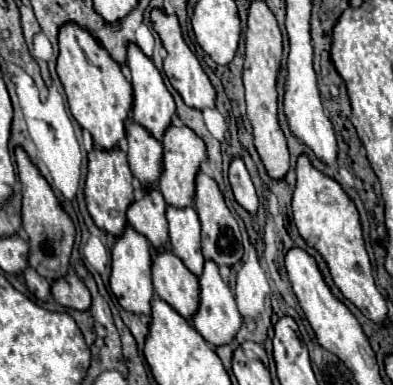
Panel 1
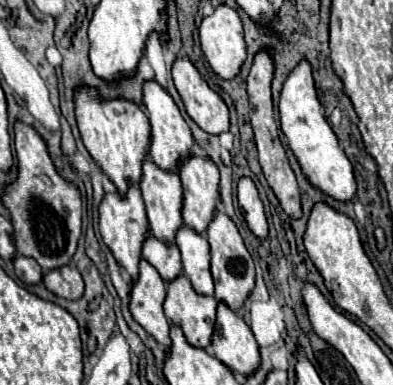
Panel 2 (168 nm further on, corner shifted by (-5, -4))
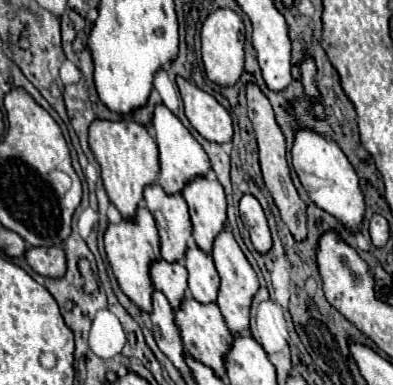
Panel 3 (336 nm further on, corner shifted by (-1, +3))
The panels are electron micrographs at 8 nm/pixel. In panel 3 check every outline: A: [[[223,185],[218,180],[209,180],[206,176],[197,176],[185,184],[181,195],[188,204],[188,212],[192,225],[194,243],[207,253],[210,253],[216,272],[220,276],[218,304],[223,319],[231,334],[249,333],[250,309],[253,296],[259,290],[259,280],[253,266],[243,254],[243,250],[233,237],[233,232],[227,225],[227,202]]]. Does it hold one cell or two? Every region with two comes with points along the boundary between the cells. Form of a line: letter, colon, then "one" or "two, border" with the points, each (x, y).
A: two, border (226, 223), (215, 236), (210, 252)

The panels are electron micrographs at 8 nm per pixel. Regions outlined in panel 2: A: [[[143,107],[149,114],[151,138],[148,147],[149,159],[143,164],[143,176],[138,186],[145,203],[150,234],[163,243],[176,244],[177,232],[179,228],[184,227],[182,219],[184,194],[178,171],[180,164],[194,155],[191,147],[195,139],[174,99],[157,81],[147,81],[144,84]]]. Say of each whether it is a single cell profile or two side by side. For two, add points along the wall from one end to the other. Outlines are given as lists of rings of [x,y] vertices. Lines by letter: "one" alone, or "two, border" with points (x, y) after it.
A: two, border (149, 159), (161, 169), (177, 174)

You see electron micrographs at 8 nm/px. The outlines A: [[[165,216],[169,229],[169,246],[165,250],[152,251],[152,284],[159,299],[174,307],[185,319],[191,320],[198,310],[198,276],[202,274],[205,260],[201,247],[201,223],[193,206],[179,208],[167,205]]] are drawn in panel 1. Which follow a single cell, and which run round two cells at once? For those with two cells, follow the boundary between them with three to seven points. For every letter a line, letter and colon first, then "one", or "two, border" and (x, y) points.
A: two, border (168, 249), (183, 262), (197, 276)

